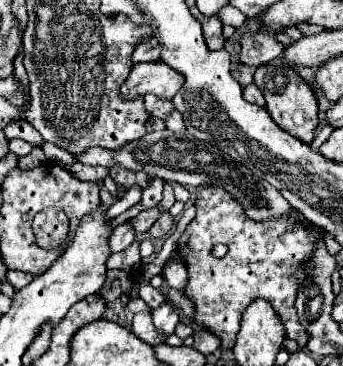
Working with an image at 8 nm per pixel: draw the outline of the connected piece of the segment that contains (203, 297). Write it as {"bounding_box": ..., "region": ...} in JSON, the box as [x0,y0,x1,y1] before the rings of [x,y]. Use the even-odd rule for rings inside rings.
{"bounding_box":[178,186,324,348],"region":[[[222,186],[204,188],[196,198],[196,218],[188,224],[178,242],[178,254],[186,260],[190,276],[184,294],[196,304],[194,324],[212,330],[212,334],[222,340],[224,348],[234,348],[244,308],[252,300],[262,298],[276,302],[276,308],[280,308],[276,312],[280,312],[288,338],[296,340],[298,346],[304,348],[310,334],[300,328],[294,302],[300,284],[312,272],[304,268],[304,264],[312,258],[320,240],[324,240],[324,232],[310,222],[302,224],[290,216],[254,222]],[[214,244],[226,244],[228,254],[216,258],[212,254]]]}

